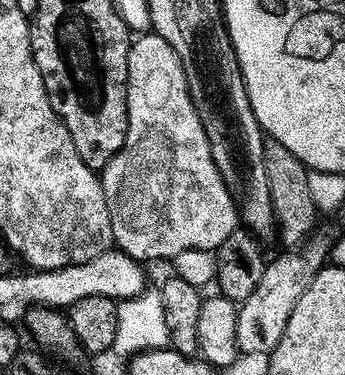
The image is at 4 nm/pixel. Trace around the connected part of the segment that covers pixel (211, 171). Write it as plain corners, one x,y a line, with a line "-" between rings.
151,31
131,42
128,46
128,126
126,127
126,139
124,146
110,159
99,174
100,182
106,195
106,203
110,211
110,223
112,224
112,240
115,248
121,253
133,257
135,261
149,263
148,261
164,261
174,259
182,251
191,249
207,249
214,251
222,243
226,243
226,235
230,235
241,224
240,215
236,208
236,201
232,198
232,192
228,190
228,184
222,179
218,167
214,163
214,155
210,151
210,139
206,139
206,131
202,127
202,119
192,102
192,96
186,83
186,71
184,65
178,59
174,47
166,43
158,34

